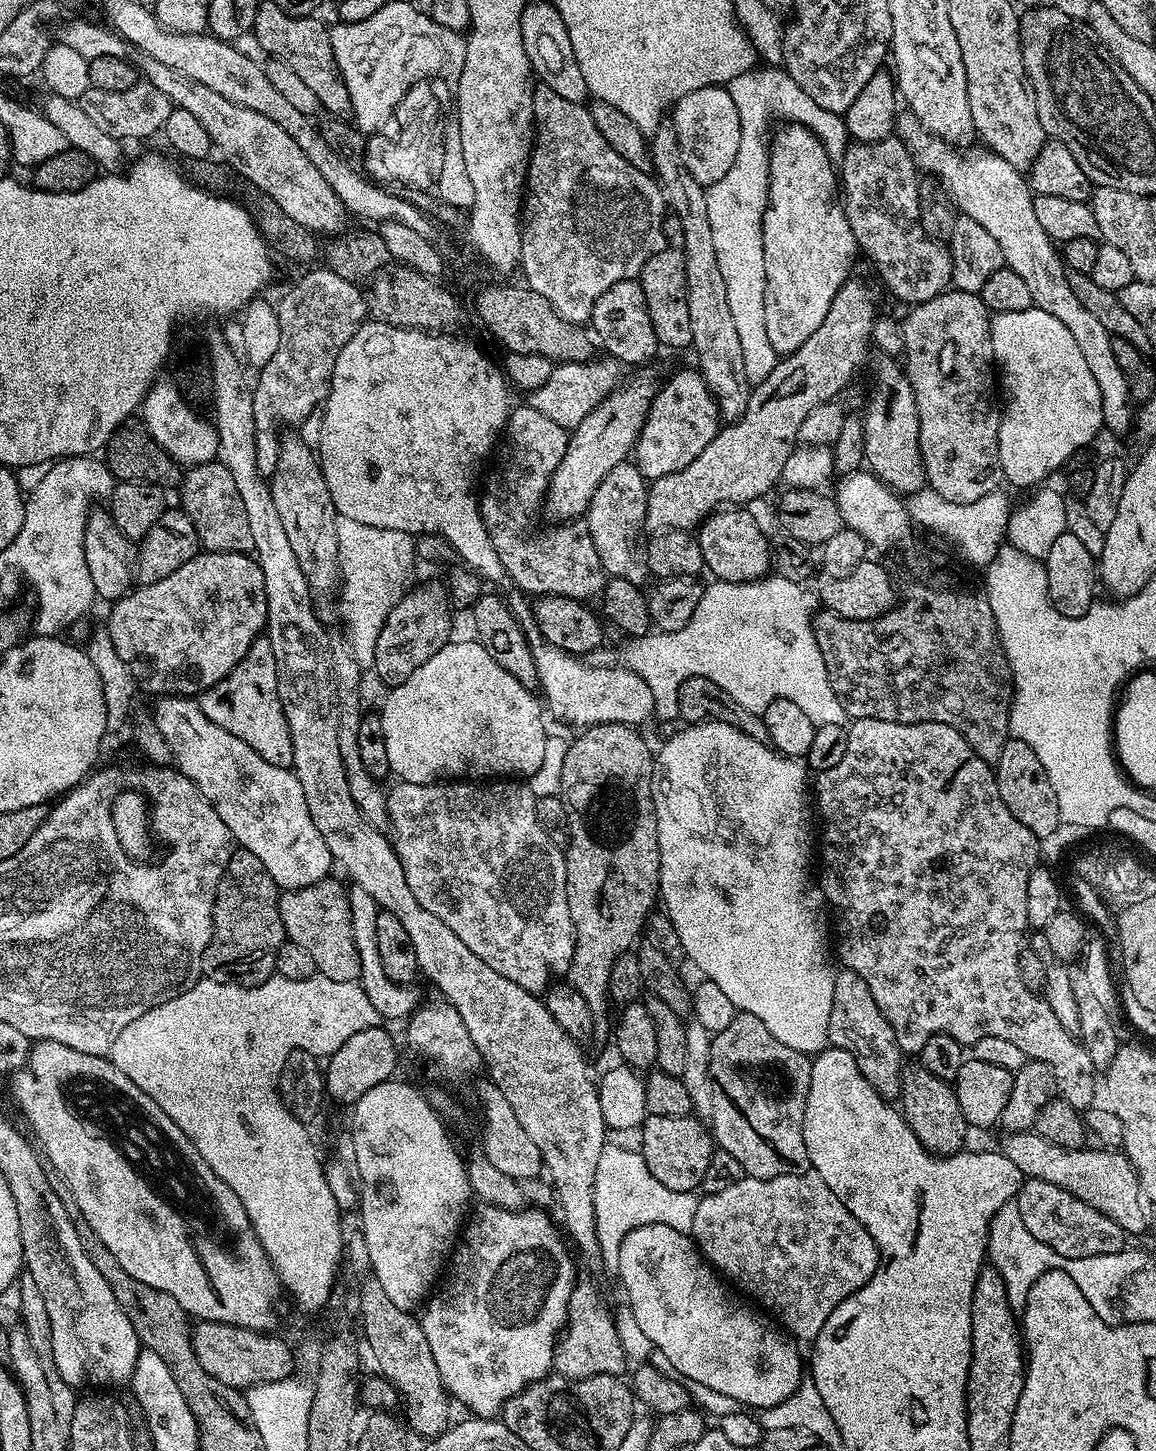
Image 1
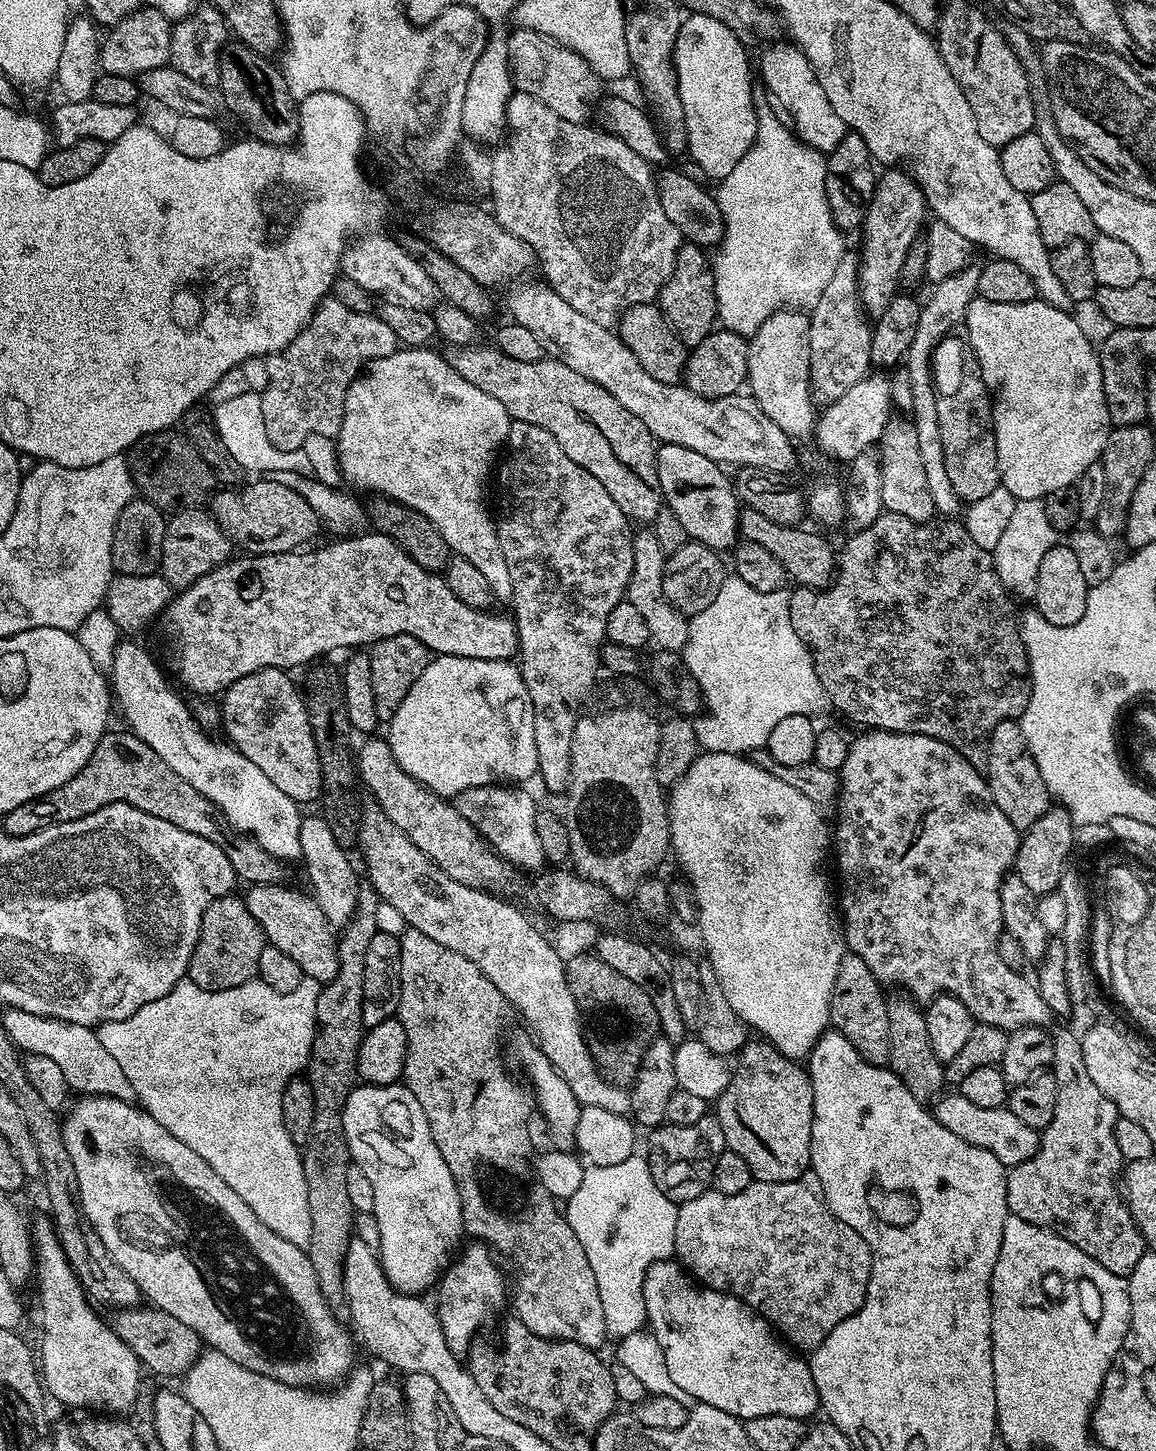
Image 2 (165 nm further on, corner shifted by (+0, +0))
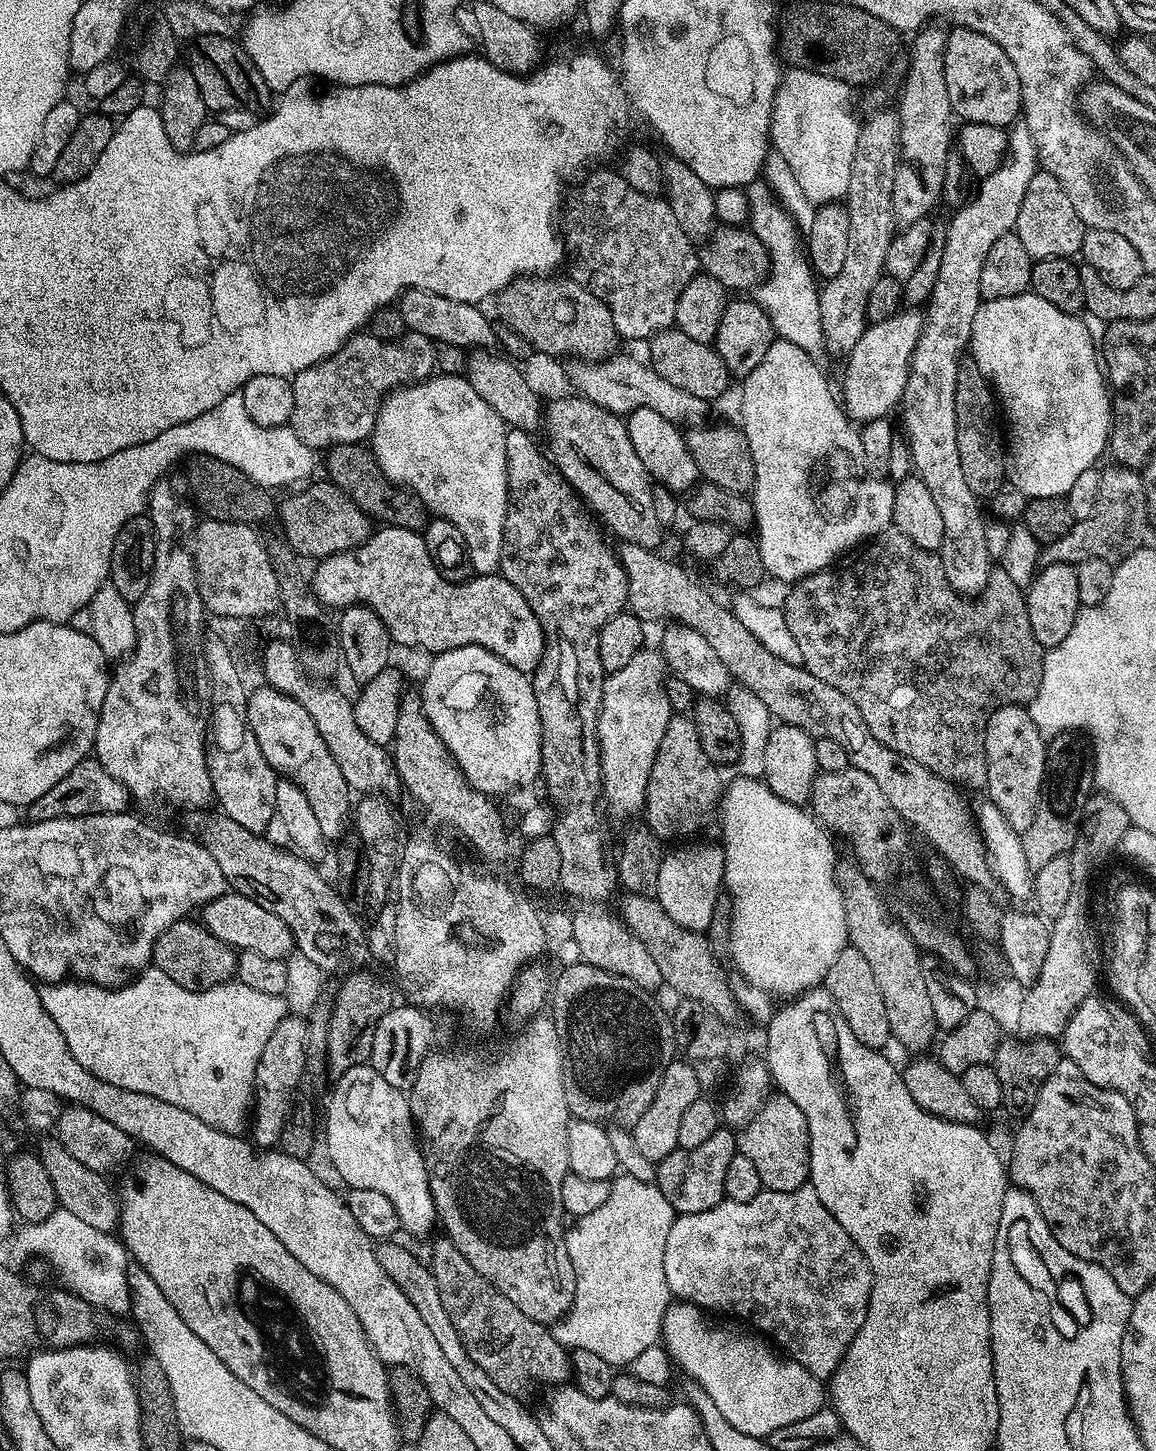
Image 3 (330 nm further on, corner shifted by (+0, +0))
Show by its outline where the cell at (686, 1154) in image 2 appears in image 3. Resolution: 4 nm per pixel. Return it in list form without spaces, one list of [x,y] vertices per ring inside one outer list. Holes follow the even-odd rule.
[[[719,1126],[702,1146],[693,1149],[678,1147],[666,1158],[659,1160],[654,1183],[677,1214],[698,1214],[718,1206],[726,1198],[726,1170],[730,1166],[730,1158],[738,1154],[736,1137],[737,1133],[731,1127]]]

